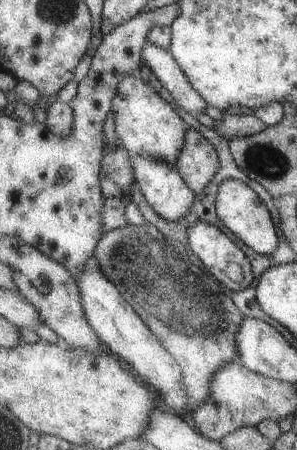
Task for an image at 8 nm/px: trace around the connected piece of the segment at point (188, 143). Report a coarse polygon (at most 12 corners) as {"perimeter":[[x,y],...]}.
{"perimeter":[[186,127],[175,169],[194,194],[214,178],[214,147]]}

